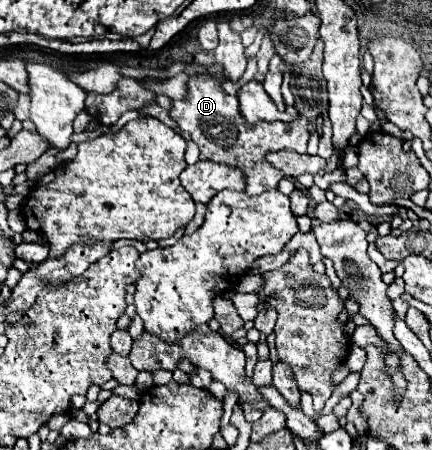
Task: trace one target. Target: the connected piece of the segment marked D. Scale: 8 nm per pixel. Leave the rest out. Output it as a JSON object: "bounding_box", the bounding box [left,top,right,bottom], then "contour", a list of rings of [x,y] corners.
{"bounding_box":[169,78,307,196],"contour":[[[191,78],[187,80],[187,94],[181,100],[171,102],[169,116],[179,124],[181,132],[187,132],[189,138],[199,146],[199,160],[211,160],[219,164],[229,164],[241,168],[247,180],[245,192],[251,196],[263,194],[267,190],[277,188],[283,172],[277,172],[267,160],[265,154],[273,150],[295,150],[307,152],[307,120],[297,116],[291,122],[263,122],[263,124],[247,124],[239,112],[237,96],[229,96],[217,80]]]}

